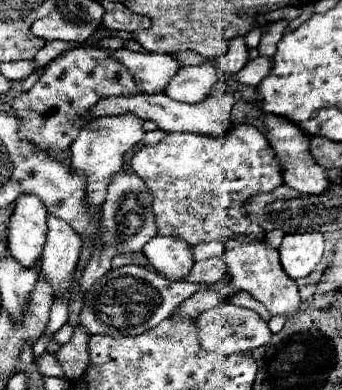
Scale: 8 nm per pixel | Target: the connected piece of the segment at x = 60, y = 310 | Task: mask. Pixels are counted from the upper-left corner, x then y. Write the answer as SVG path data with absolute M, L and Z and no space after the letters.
M54 302L52 312L50 312L50 320L48 320L42 336L52 336L54 332L58 332L66 324L66 320L68 320L68 302Z

